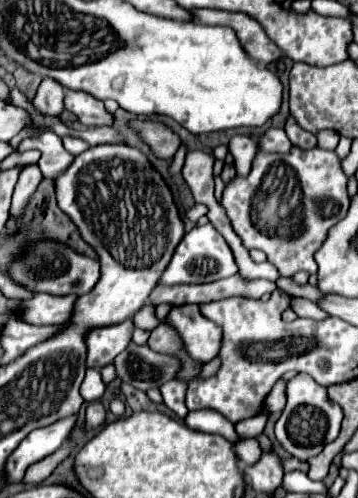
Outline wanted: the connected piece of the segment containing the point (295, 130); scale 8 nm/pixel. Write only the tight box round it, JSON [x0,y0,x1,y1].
[285,118,317,150]

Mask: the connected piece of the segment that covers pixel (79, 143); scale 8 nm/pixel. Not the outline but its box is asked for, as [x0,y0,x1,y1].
[62,136,90,156]

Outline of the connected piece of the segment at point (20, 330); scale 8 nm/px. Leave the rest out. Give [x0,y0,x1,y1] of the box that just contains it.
[1,316,65,364]

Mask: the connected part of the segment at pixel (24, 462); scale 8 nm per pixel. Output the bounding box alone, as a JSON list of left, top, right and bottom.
[7,416,77,482]

